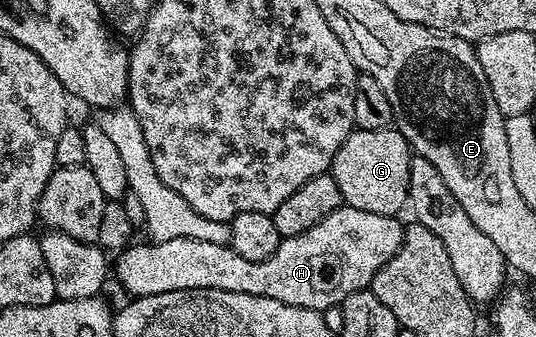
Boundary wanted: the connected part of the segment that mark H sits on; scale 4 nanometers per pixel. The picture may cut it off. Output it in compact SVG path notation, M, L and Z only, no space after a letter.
M342 204L337 211L333 211L333 215L325 215L325 219L321 219L321 223L317 223L317 227L309 227L309 231L301 231L301 235L293 235L280 240L277 251L273 251L273 255L269 255L269 259L264 261L254 261L253 259L241 259L241 255L237 255L231 249L230 244L217 245L215 243L205 243L197 239L169 239L168 241L151 241L147 245L132 244L130 247L122 250L118 254L119 262L114 262L113 273L119 276L119 281L123 284L123 289L132 298L148 297L149 295L161 295L165 291L185 291L186 289L220 289L221 291L237 291L245 295L257 295L258 297L268 297L269 299L277 299L281 303L289 303L293 307L305 307L306 309L317 309L320 311L334 310L336 307L342 306L343 300L349 295L353 295L357 291L368 288L373 279L373 275L377 275L377 271L381 271L381 267L385 267L385 263L389 263L389 259L393 259L393 255L397 255L397 251L403 242L404 222L399 222L398 216L386 217L385 215L373 215L373 211L361 211L352 205Z

